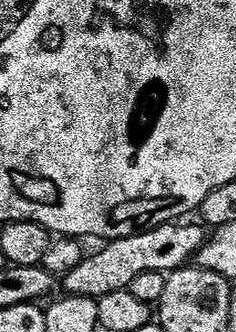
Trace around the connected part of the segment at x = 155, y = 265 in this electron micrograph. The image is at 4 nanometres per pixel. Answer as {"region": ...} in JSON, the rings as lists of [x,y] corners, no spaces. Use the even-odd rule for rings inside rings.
{"region":[[[188,222],[159,224],[156,228],[146,228],[143,232],[136,232],[133,236],[107,241],[103,246],[100,246],[100,249],[93,256],[92,253],[85,255],[84,260],[78,262],[78,266],[74,266],[74,270],[70,270],[70,274],[66,274],[62,278],[62,288],[64,284],[63,291],[70,296],[85,296],[86,298],[100,300],[106,294],[126,292],[130,286],[130,282],[134,282],[134,278],[138,278],[138,274],[150,274],[151,272],[167,274],[176,271],[177,268],[185,267],[200,253],[202,246],[209,238],[209,233],[206,231],[203,223],[184,223]]]}

